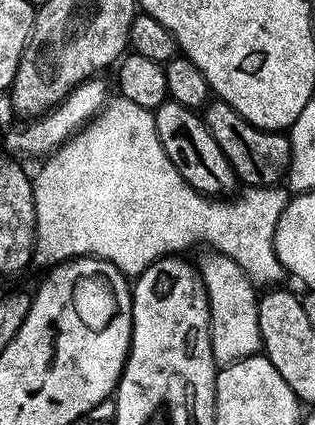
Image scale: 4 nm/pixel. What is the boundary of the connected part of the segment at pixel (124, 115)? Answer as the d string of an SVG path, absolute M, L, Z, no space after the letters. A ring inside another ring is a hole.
M117 97L108 102L96 119L90 120L76 136L49 155L41 165L41 172L33 179L35 225L37 226L37 239L33 242L33 263L36 266L52 269L58 263L66 263L68 259L78 259L84 255L90 255L96 259L111 261L111 265L119 268L126 277L136 277L143 274L151 265L155 265L155 261L176 256L178 253L185 253L188 247L197 247L200 243L206 243L209 246L206 248L212 249L216 254L231 257L231 261L235 261L235 265L239 265L239 269L243 269L245 276L253 282L254 288L273 289L284 284L281 282L287 279L285 266L281 264L275 253L275 231L283 209L289 204L290 192L284 186L278 185L275 187L249 187L245 189L245 192L242 190L232 201L225 197L200 195L191 185L187 185L187 181L183 181L179 169L175 169L175 165L171 165L171 157L167 157L167 153L163 153L163 145L159 145L159 133L155 133L153 112L143 109L143 105L135 105L135 101Z

